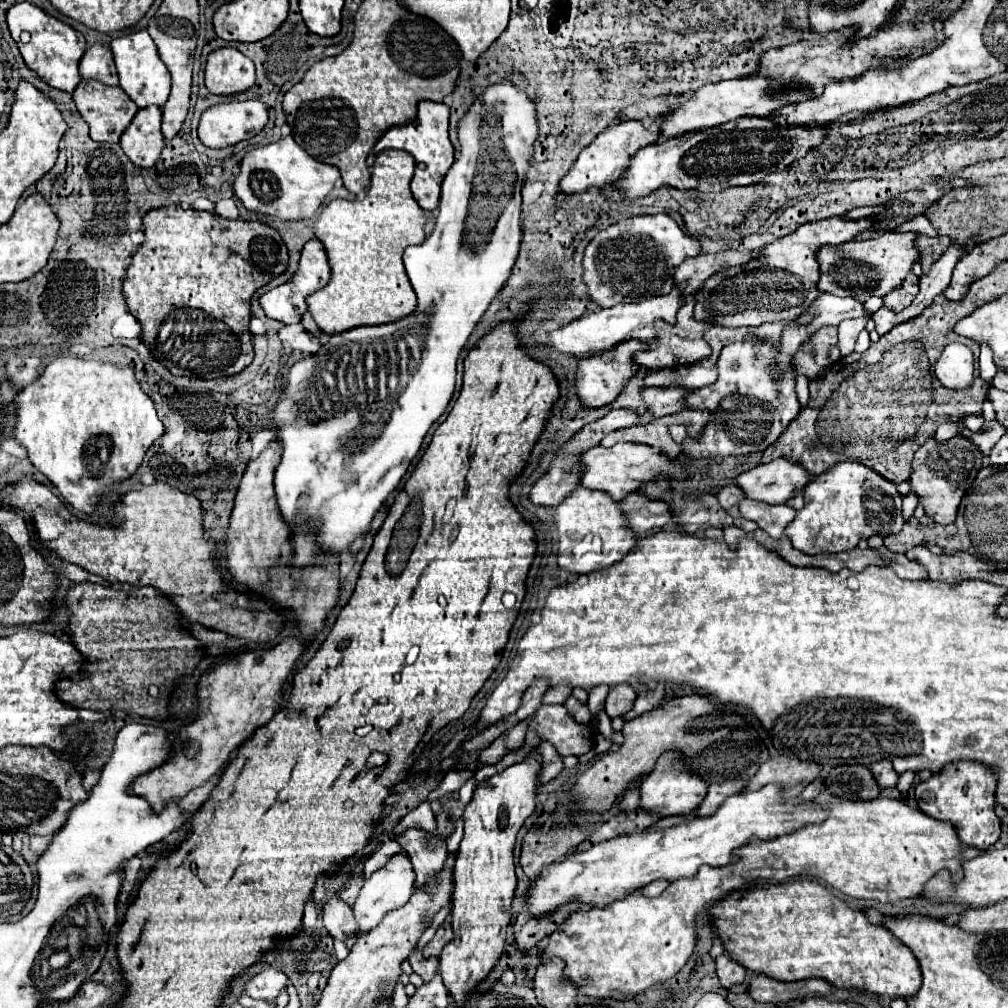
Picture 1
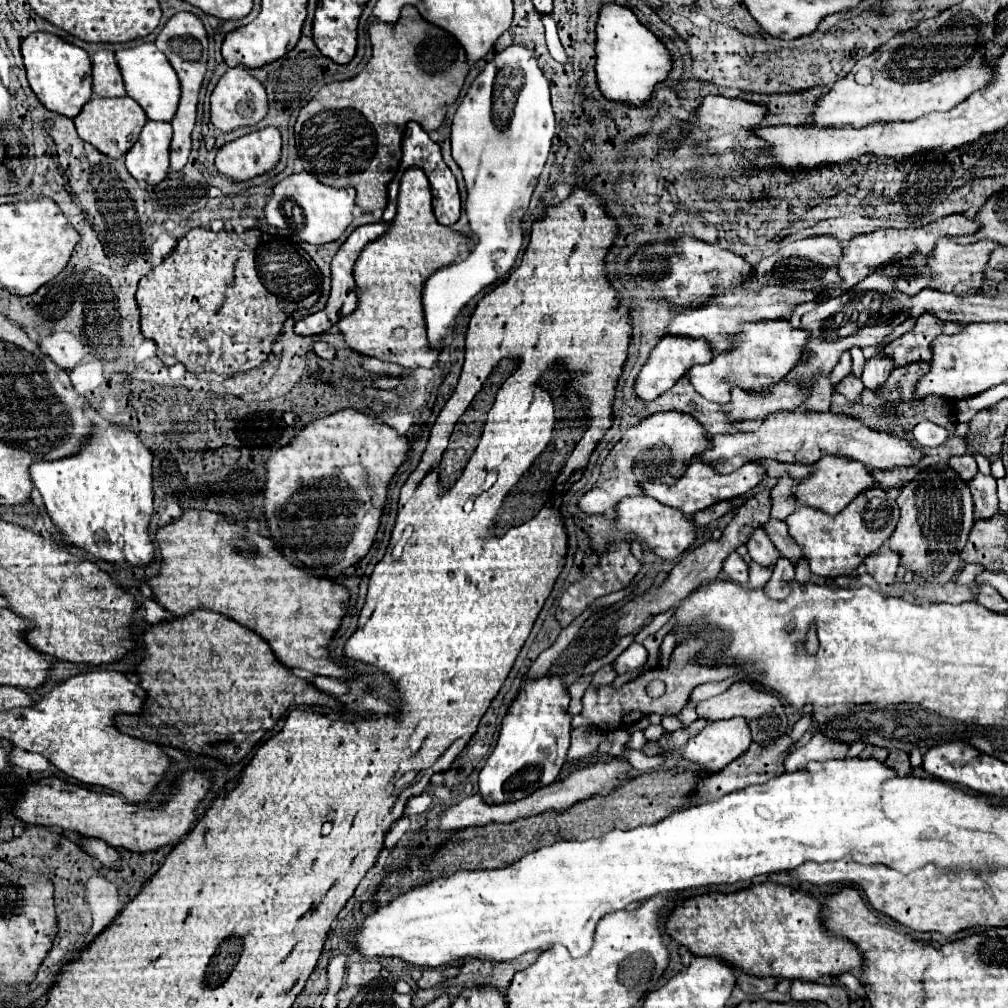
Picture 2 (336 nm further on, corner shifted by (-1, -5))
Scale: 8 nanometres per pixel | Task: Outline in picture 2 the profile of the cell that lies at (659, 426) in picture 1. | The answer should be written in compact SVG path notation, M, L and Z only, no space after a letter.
M775 412L769 414L763 426L757 432L741 432L741 434L723 434L711 438L711 448L703 454L703 462L713 462L719 474L731 474L735 468L741 468L747 462L771 458L779 462L799 462L799 464L815 464L825 454L847 456L851 460L859 460L867 464L871 470L893 470L899 466L917 466L923 458L923 452L915 448L911 442L897 438L895 434L871 430L861 420L833 414L833 412Z

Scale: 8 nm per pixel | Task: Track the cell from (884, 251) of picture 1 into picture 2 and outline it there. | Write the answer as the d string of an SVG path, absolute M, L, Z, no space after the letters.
M943 238L943 240L937 242L933 258L925 258L925 256L917 254L913 258L905 258L901 262L889 264L889 266L881 268L881 272L893 276L897 290L905 292L907 296L915 296L923 288L949 292L949 294L957 294L957 296L967 296L967 294L981 292L981 286L985 282L985 268L987 268L989 256L999 246L1001 244L995 242L995 240L983 240L983 242L963 246L963 244L957 244L949 238Z

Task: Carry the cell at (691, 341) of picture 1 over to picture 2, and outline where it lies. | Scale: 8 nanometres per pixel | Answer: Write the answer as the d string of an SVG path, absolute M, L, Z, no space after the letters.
M787 322L769 324L745 324L745 330L735 336L733 348L729 352L717 354L705 366L693 366L689 370L689 380L693 388L707 400L717 404L731 402L731 388L739 386L747 392L765 394L775 384L785 380L785 376L805 362L805 344L809 340L807 330L793 330Z

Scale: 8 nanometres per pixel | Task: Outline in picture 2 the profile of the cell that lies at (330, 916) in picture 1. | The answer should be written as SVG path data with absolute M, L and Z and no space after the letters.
M375 962L375 964L351 964L347 968L347 974L345 974L345 980L347 984L351 986L365 986L367 982L375 980L381 972L381 964Z

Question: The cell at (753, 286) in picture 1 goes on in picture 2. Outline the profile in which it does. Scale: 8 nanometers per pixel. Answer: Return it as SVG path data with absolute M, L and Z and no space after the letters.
M953 214L953 216L939 218L939 220L931 222L931 224L923 226L923 228L915 228L915 230L911 230L911 228L907 228L907 230L877 230L877 232L865 234L865 236L855 236L851 240L851 246L847 246L843 250L843 260L839 264L839 276L843 278L841 288L851 290L855 284L859 284L865 276L875 272L883 264L893 264L895 260L915 256L915 252L919 252L923 256L931 256L931 252L933 252L939 238L967 236L967 234L973 234L975 230L979 230L979 224L975 220L969 220L963 214Z

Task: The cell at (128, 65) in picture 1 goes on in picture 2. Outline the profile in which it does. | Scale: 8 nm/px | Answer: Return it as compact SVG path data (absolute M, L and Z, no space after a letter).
M145 42L135 48L119 50L115 56L117 56L117 64L121 68L123 80L125 80L127 94L145 110L147 118L159 120L159 122L171 122L173 114L177 112L181 86L179 86L179 78L177 78L175 70L171 68L169 60L165 58L165 54L159 52L153 42Z

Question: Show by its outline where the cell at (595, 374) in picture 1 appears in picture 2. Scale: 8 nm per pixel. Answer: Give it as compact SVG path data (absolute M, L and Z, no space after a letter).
M665 336L655 350L649 354L647 364L643 366L643 370L639 372L639 378L635 382L635 394L641 400L655 400L657 396L665 394L679 378L683 378L691 366L695 364L707 364L713 358L713 350L707 344L707 340L687 340L683 336Z

